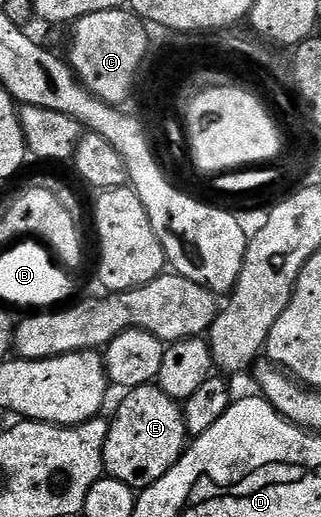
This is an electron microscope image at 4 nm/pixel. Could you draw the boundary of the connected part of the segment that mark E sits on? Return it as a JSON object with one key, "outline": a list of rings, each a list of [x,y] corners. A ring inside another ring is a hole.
{"outline":[[[156,385],[148,387],[135,387],[128,392],[129,395],[117,407],[117,416],[112,416],[107,441],[103,449],[105,462],[104,474],[110,479],[123,481],[128,487],[144,489],[159,481],[163,473],[167,473],[179,461],[179,457],[187,446],[187,432],[183,418],[183,407],[180,402],[167,393],[163,393]]]}

